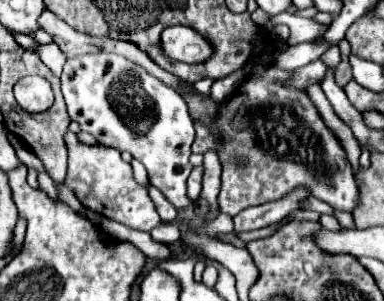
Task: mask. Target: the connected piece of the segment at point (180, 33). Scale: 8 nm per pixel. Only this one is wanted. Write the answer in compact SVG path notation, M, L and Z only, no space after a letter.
M170 26L162 32L162 50L168 58L186 62L186 64L202 64L206 58L214 56L214 48L202 34L190 30L188 26Z

